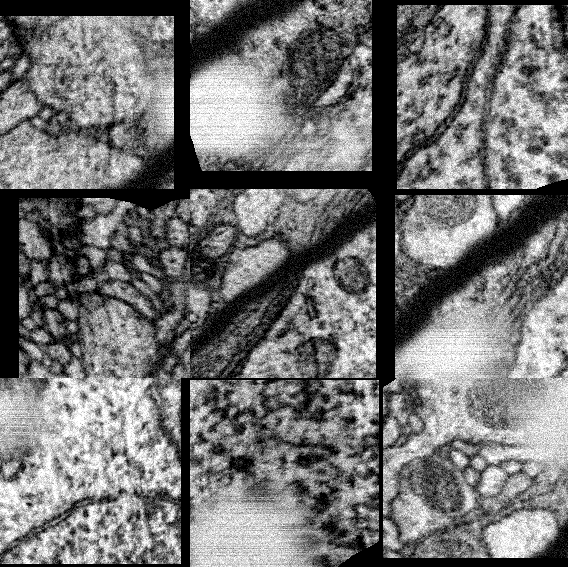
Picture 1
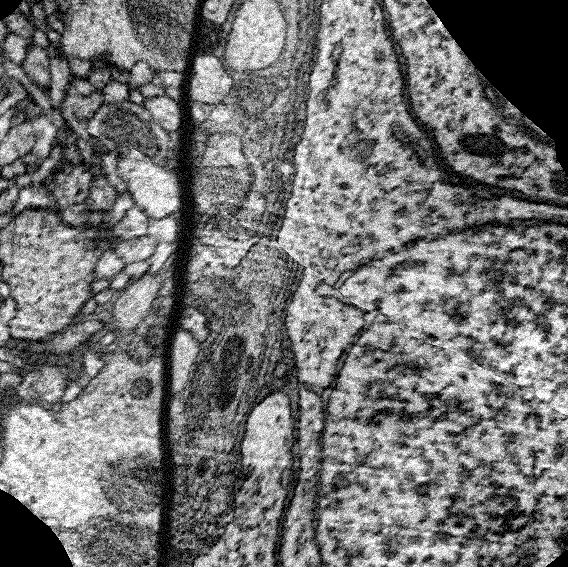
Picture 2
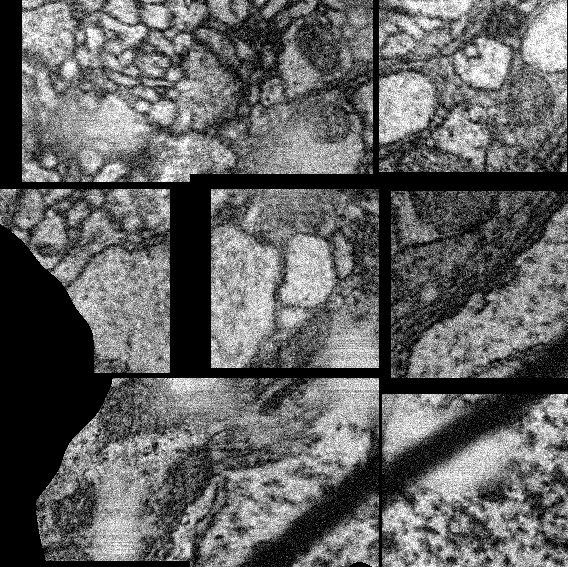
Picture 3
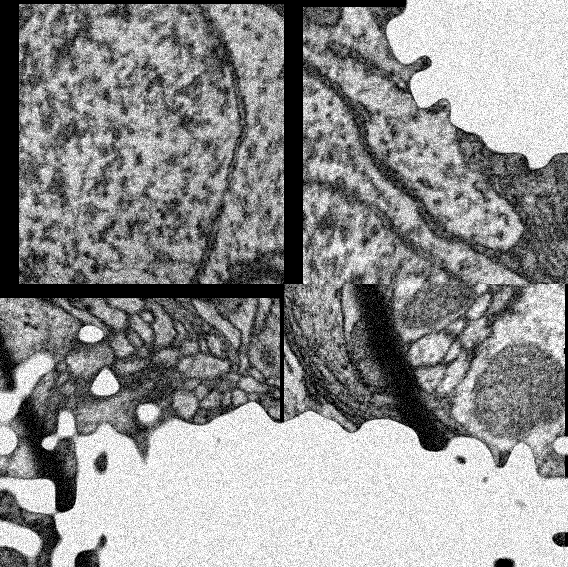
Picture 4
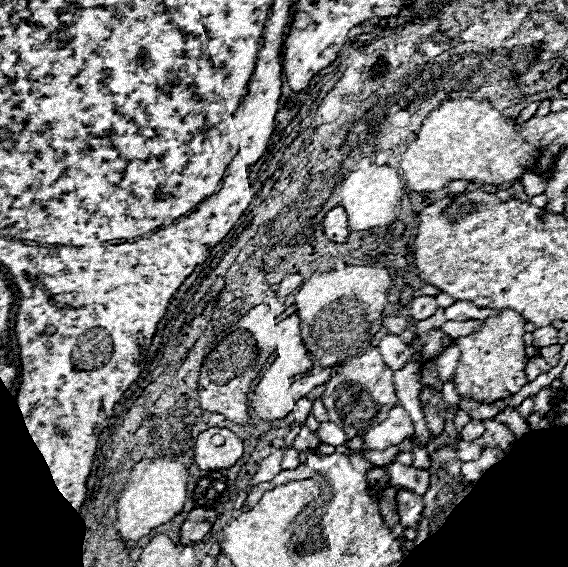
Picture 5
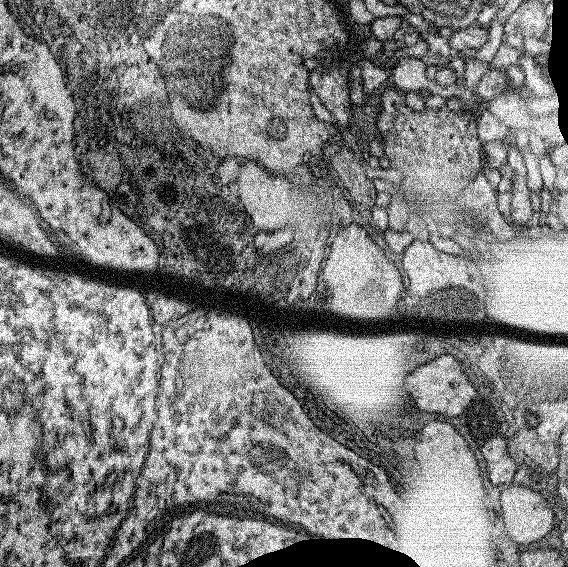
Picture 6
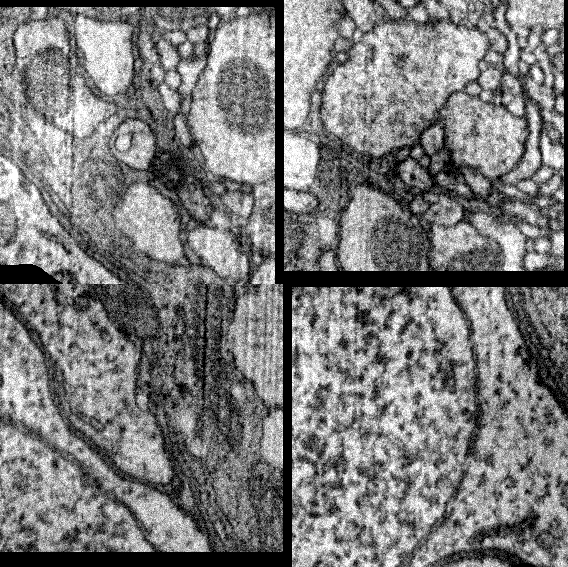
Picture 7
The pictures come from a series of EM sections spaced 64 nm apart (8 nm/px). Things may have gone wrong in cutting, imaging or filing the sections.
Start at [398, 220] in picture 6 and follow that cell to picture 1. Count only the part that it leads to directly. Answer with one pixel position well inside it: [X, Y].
[165, 27]

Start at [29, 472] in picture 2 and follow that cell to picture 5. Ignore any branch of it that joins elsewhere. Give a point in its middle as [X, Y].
[470, 140]

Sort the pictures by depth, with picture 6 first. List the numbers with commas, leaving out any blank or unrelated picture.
6, 2, 4, 3, 1, 7, 5

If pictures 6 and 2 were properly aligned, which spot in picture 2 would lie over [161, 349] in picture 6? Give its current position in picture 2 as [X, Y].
[340, 279]

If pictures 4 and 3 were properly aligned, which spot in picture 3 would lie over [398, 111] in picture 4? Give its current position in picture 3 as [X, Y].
[236, 519]

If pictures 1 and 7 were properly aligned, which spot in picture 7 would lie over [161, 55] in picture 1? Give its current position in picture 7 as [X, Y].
[391, 166]

